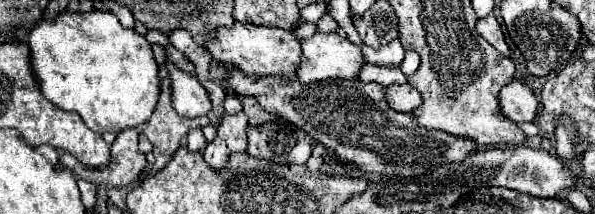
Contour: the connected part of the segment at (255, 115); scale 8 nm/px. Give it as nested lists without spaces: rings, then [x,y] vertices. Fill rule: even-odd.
[[[240,97],[240,99],[242,99],[244,113],[248,115],[248,123],[250,123],[250,125],[262,125],[262,123],[266,123],[266,121],[276,119],[276,115],[266,113],[266,111],[258,105],[256,99],[252,99],[252,97]]]

